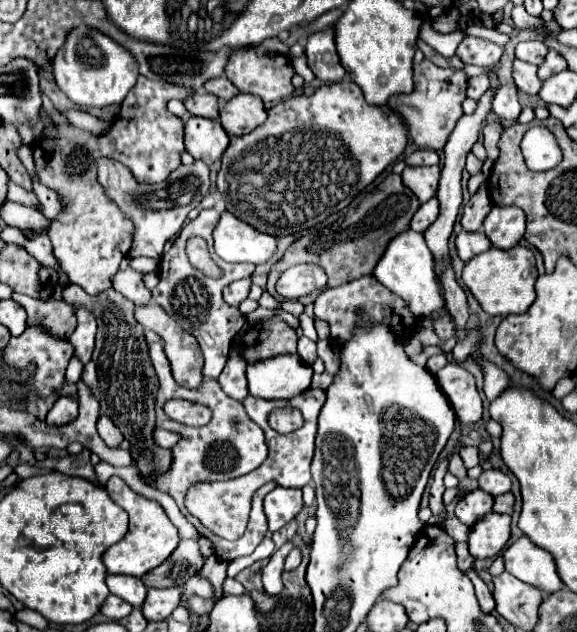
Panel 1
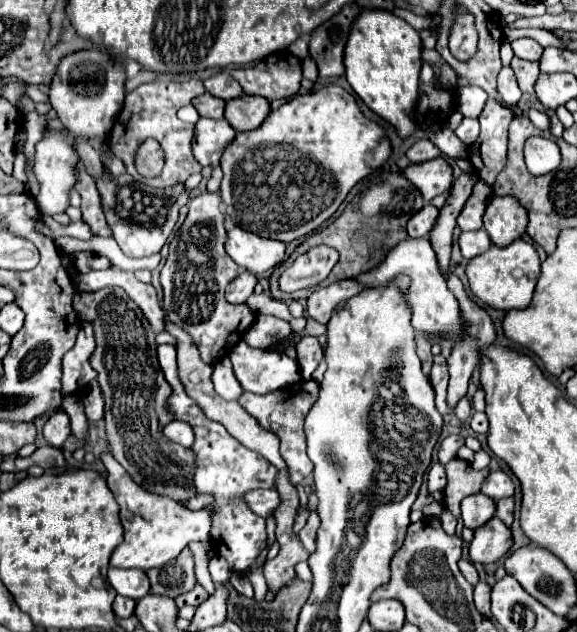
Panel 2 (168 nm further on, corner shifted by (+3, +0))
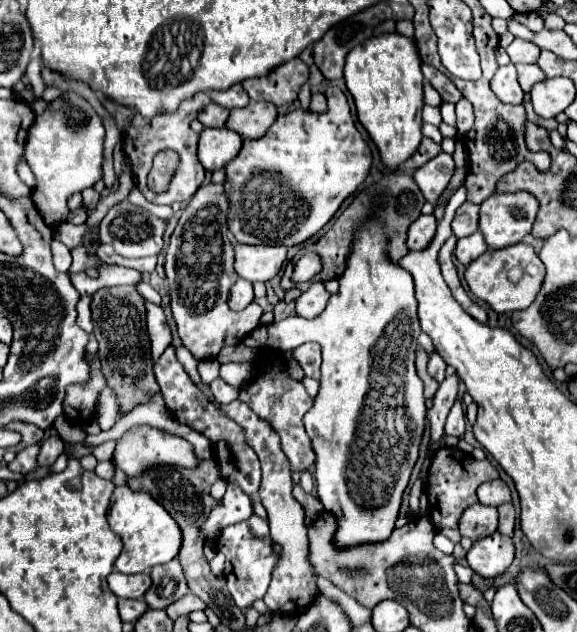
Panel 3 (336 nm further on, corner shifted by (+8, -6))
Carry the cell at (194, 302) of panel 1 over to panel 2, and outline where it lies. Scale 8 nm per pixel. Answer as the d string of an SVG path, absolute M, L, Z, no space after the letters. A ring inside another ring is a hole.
M203 191L193 197L189 201L187 217L169 245L169 257L161 271L161 285L165 291L163 309L167 311L169 321L191 335L205 363L215 363L221 355L229 353L255 319L249 305L231 305L225 299L225 287L245 269L225 253L227 231L225 215L221 211L223 203L219 191Z

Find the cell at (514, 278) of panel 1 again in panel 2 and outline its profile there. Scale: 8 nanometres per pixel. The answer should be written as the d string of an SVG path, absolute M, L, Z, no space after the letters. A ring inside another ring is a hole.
M517 239L507 247L491 245L483 255L473 257L467 265L467 277L473 295L477 295L483 303L501 311L529 307L539 273L541 273L539 255L535 247L523 239Z

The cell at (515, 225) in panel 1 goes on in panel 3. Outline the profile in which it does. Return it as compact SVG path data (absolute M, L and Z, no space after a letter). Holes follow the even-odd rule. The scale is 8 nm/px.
M494 193L480 205L478 229L490 249L520 243L532 229L536 199L530 193Z

